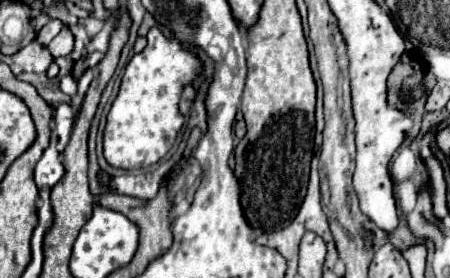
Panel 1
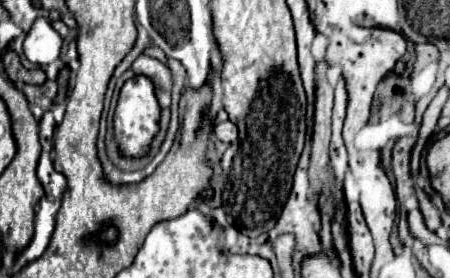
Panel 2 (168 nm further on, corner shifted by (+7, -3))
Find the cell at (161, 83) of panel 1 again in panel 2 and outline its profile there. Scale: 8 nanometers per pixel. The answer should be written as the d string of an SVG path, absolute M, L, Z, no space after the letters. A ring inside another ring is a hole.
M147 76L129 78L119 92L119 100L113 116L113 138L119 146L121 156L125 158L147 156L149 146L159 132L159 118L161 118L161 106L157 102L153 82Z

